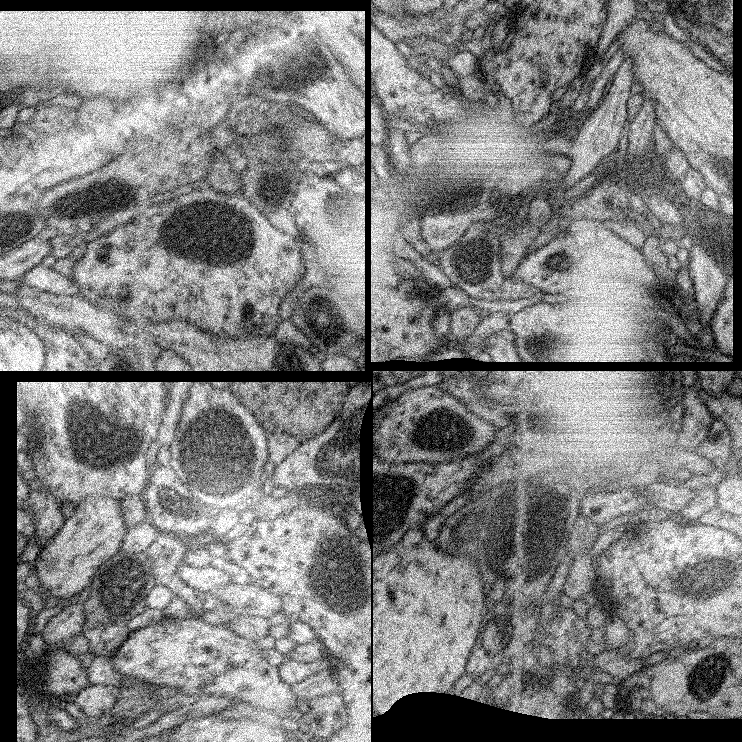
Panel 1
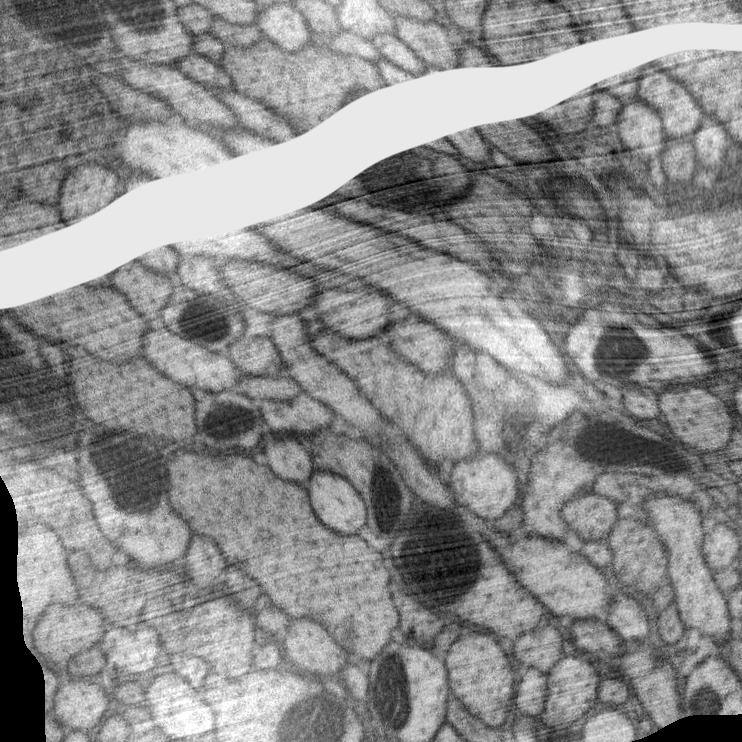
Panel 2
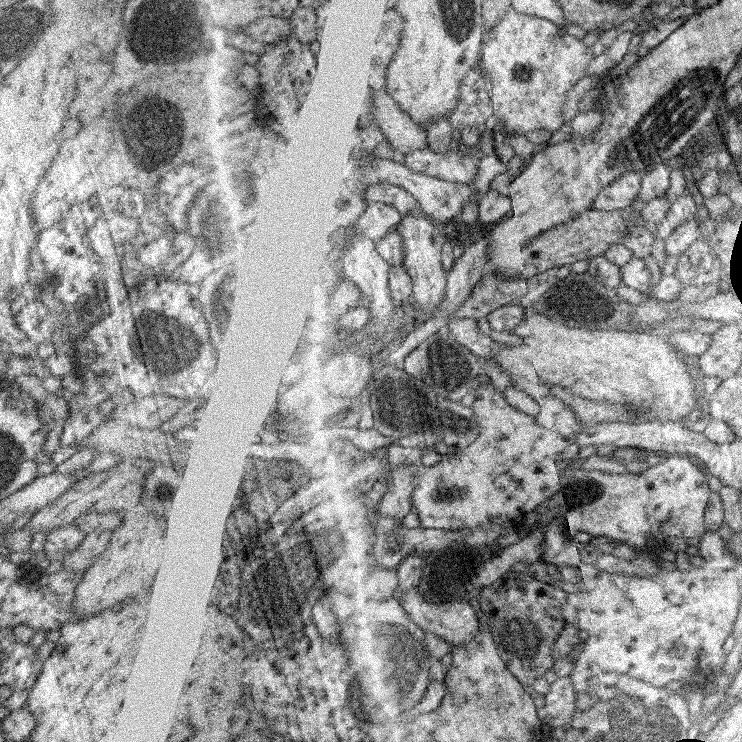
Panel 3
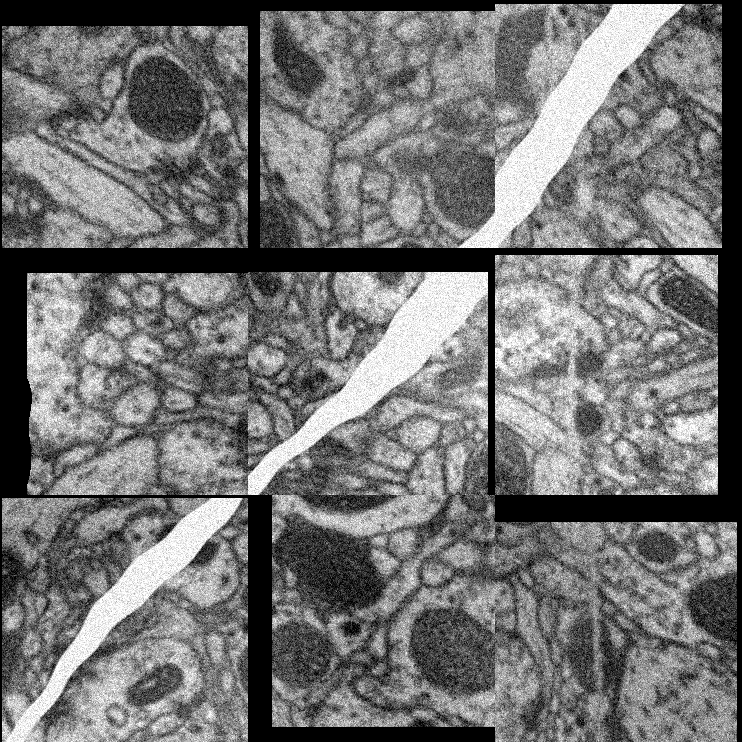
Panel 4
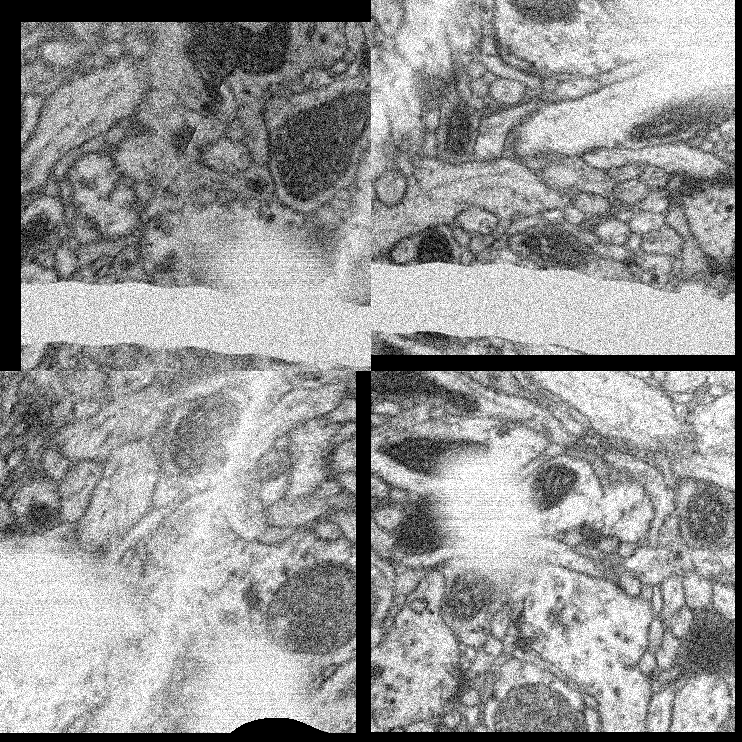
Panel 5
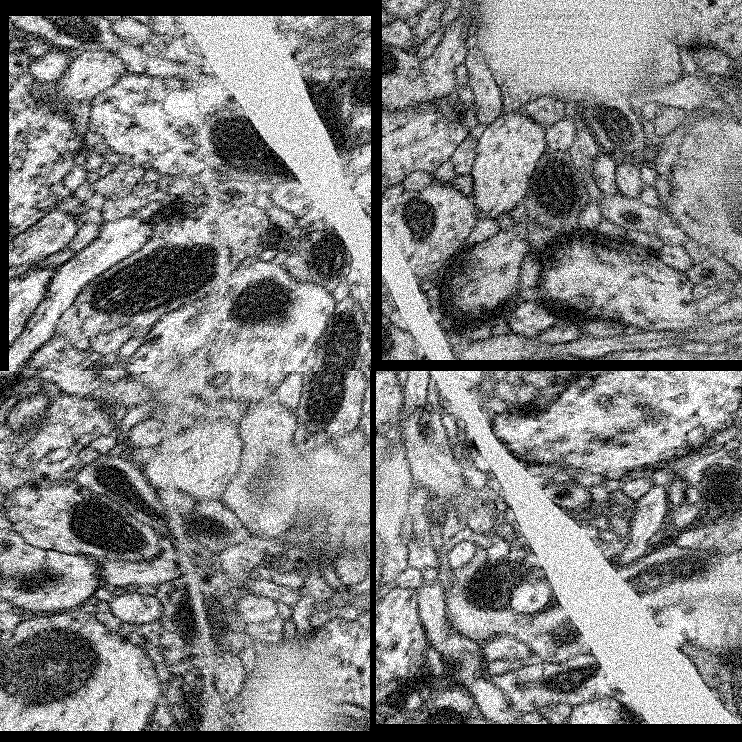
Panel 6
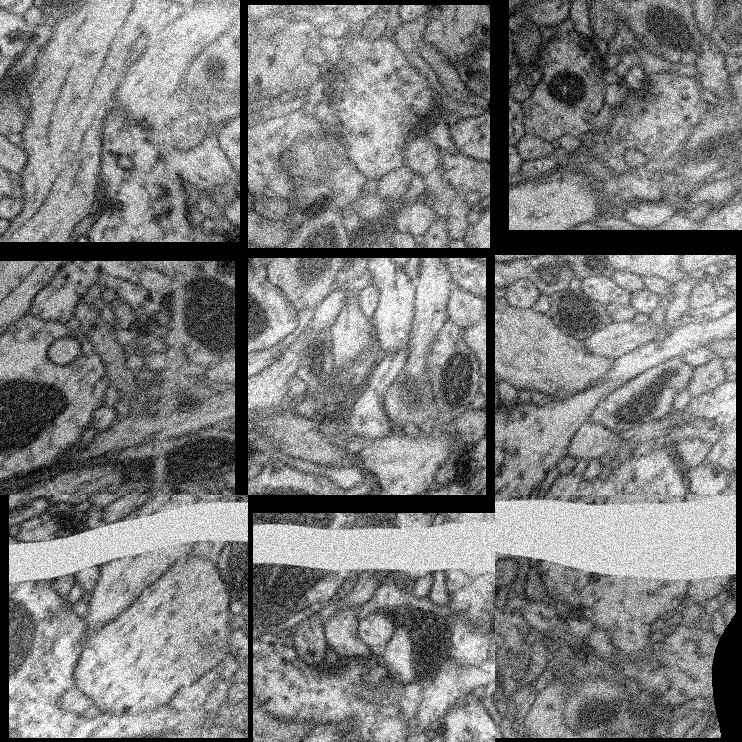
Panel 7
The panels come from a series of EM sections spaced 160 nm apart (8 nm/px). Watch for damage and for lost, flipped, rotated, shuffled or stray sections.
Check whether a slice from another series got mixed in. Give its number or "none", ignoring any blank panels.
2

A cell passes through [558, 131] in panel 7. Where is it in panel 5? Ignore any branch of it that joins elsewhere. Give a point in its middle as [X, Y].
[553, 22]

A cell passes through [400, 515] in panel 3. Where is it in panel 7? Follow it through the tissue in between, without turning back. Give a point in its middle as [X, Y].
[405, 466]

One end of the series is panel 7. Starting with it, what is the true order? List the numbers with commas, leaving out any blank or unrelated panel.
7, 3, 5, 4, 1, 6

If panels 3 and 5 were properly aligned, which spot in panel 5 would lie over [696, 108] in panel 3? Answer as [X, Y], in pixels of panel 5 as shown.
[723, 109]

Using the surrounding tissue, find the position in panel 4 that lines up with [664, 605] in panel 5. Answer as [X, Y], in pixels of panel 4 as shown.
[32, 648]

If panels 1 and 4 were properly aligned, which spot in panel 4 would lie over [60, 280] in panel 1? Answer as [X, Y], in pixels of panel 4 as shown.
[636, 352]

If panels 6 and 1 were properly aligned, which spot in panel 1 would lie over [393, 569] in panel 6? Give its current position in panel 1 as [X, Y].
[730, 500]

